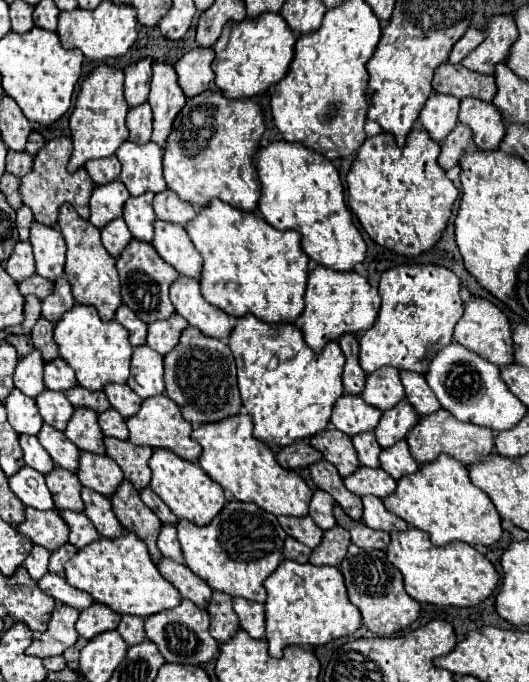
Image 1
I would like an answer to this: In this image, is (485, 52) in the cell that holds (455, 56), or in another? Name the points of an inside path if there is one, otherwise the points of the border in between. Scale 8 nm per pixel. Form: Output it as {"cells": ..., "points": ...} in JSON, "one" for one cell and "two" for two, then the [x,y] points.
{"cells":"two","points":[[461,63],[485,39],[485,32]]}

